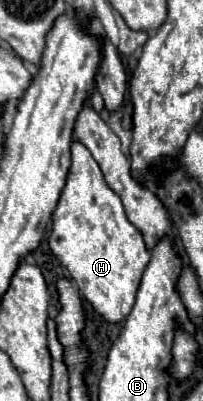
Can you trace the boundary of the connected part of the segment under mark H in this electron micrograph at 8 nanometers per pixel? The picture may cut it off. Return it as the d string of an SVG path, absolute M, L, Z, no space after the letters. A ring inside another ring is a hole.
M73 140L71 144L71 170L67 176L67 184L63 188L63 196L59 198L59 204L53 212L49 246L53 254L59 258L59 262L69 270L69 276L75 282L75 286L81 290L81 294L87 298L87 302L101 318L105 318L109 324L121 324L131 314L139 280L145 266L151 260L151 254L145 248L141 232L127 220L119 196L105 184L99 164L93 160L91 152L79 140Z

